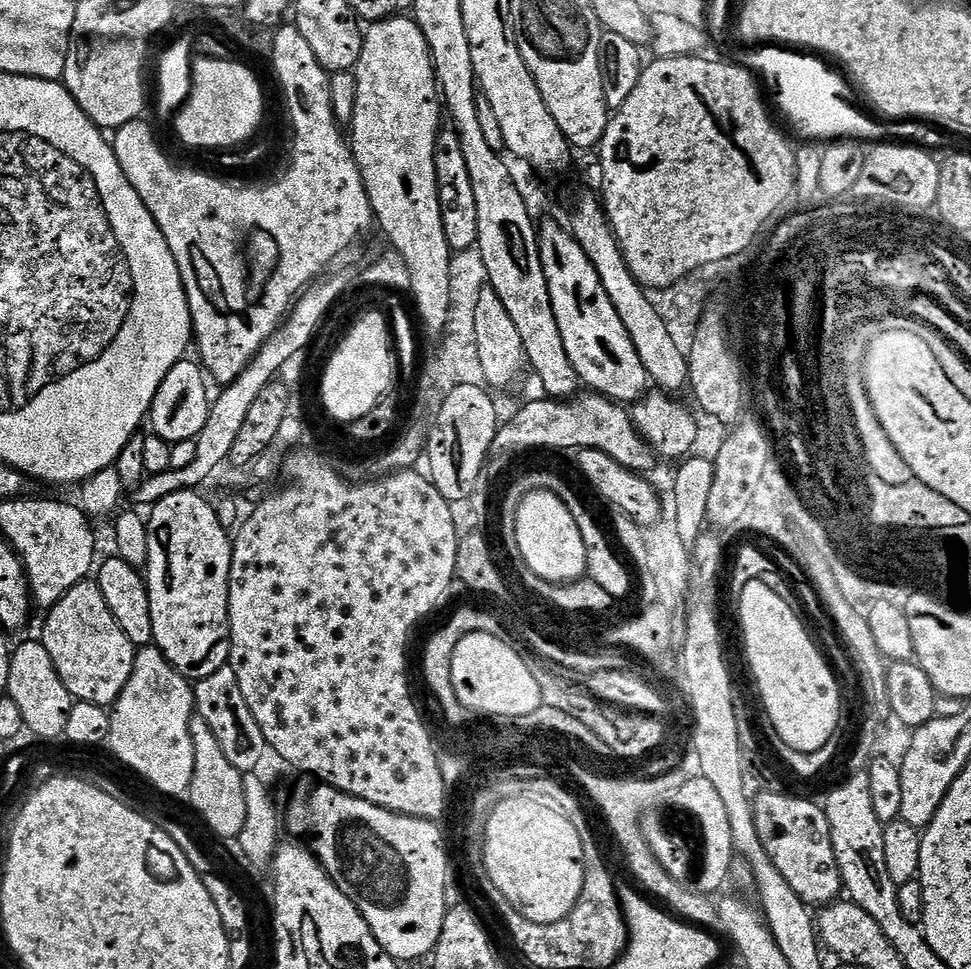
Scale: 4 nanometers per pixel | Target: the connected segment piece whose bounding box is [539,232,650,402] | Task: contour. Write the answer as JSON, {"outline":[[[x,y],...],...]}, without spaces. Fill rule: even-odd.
{"outline":[[[566,232],[560,238],[546,238],[540,242],[540,261],[544,267],[546,282],[552,283],[549,292],[566,346],[566,354],[577,377],[589,384],[593,393],[606,396],[609,400],[628,402],[639,401],[645,395],[644,387],[650,384],[650,377],[638,354],[634,342],[618,318],[618,310],[610,302],[600,281],[596,267],[576,241],[576,237]]]}

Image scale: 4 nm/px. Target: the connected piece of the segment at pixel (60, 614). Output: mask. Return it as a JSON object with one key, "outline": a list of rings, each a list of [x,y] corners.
{"outline":[[[92,578],[79,580],[52,608],[47,609],[44,620],[44,636],[42,642],[46,646],[46,654],[54,662],[54,670],[58,670],[58,678],[66,686],[68,693],[77,701],[85,704],[96,704],[100,708],[115,705],[116,699],[122,694],[126,682],[132,673],[136,661],[137,645],[122,630],[107,605],[106,597],[102,594],[97,581]]]}

